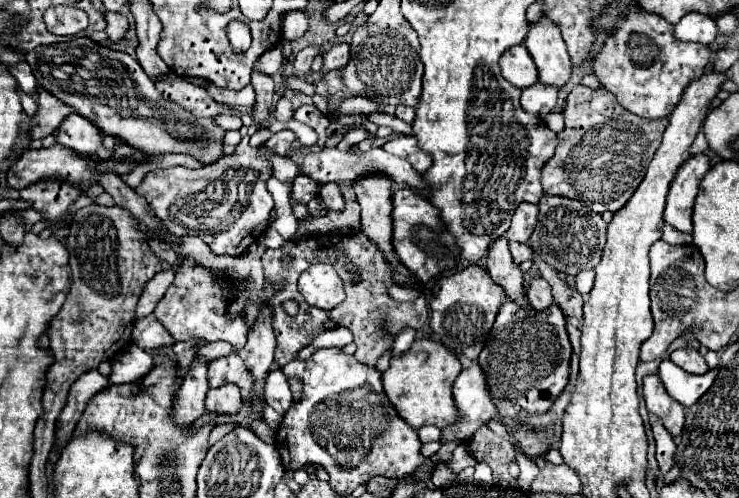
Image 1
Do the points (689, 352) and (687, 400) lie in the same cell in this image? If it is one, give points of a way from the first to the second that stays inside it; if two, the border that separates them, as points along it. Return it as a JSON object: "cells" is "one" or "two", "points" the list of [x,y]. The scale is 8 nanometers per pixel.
{"cells":"two","points":[[667,357],[675,365],[687,371],[687,373],[702,375],[710,370]]}

